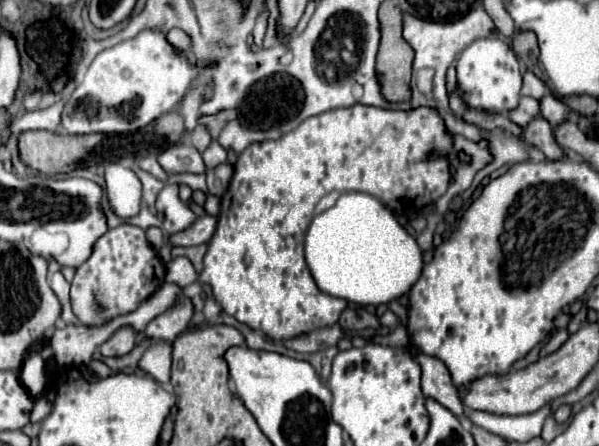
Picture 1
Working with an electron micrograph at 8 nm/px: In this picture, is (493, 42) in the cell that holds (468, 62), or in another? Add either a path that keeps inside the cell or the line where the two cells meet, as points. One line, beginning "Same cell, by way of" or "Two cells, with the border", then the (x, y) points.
Same cell, by way of (481, 57)

